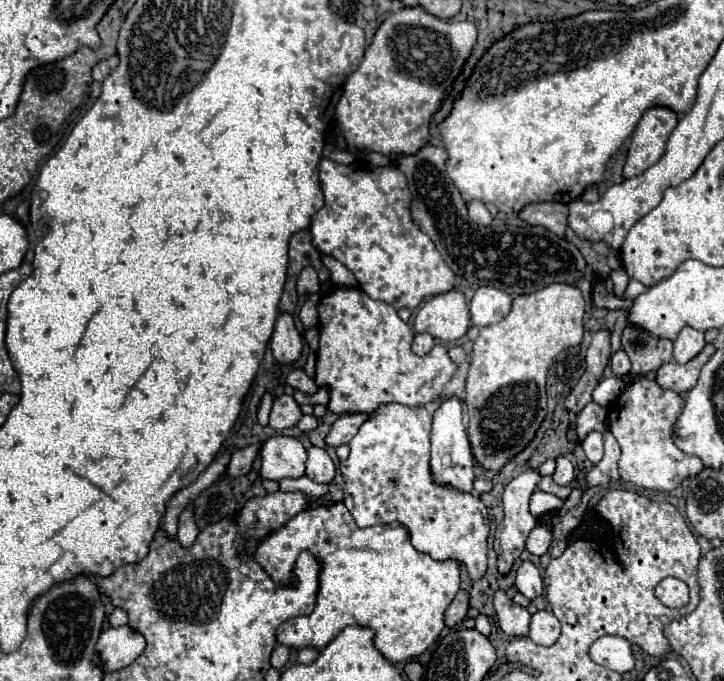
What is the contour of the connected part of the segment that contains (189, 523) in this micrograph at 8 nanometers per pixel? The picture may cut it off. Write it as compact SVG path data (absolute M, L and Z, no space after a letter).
M188 504L179 517L177 539L182 546L190 546L196 540L198 533L198 526L194 522L194 506Z

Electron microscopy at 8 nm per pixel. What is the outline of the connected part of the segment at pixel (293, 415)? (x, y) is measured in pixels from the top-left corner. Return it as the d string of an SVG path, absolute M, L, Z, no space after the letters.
M278 396L272 404L270 410L270 426L274 430L284 430L284 428L292 428L296 426L296 422L300 420L302 412L300 406L294 402L292 396Z

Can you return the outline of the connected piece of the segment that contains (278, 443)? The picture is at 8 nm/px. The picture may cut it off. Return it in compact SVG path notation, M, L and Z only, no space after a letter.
M270 436L260 446L262 466L260 476L266 480L300 478L304 476L306 448L298 438L292 436Z

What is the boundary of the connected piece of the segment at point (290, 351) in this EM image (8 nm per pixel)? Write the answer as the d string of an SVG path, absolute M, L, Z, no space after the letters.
M280 314L274 326L274 334L270 340L270 348L274 358L280 364L290 364L300 358L302 352L302 334L296 330L290 314Z

